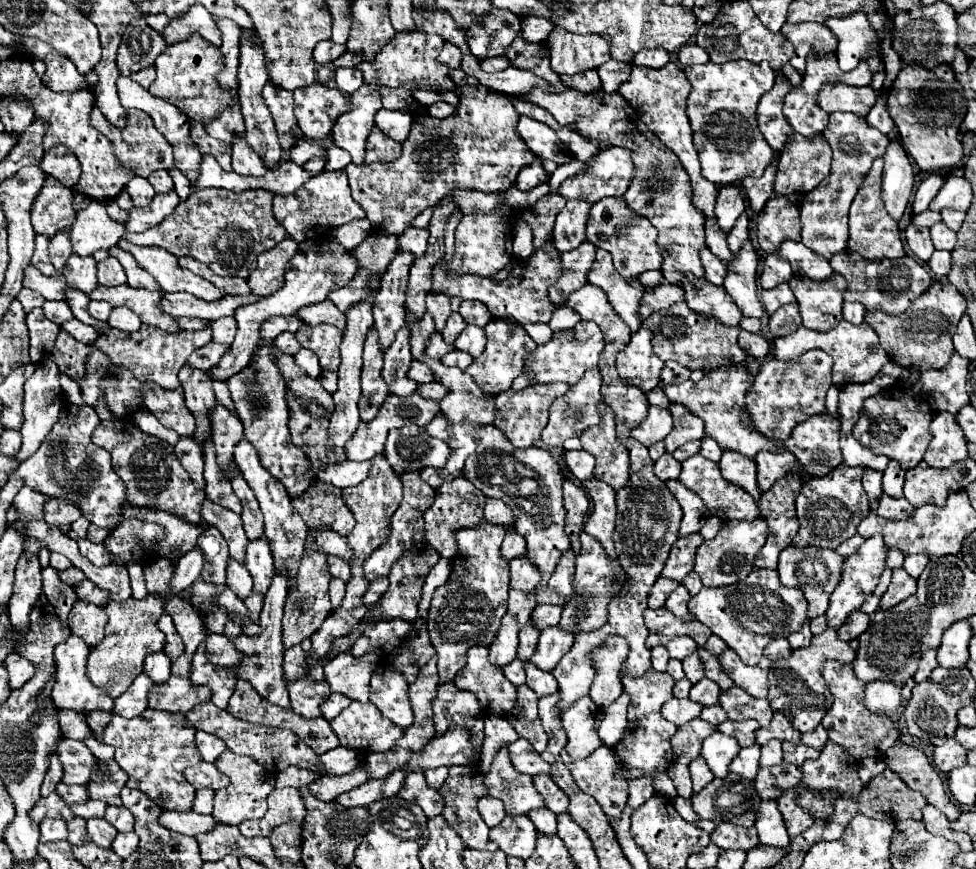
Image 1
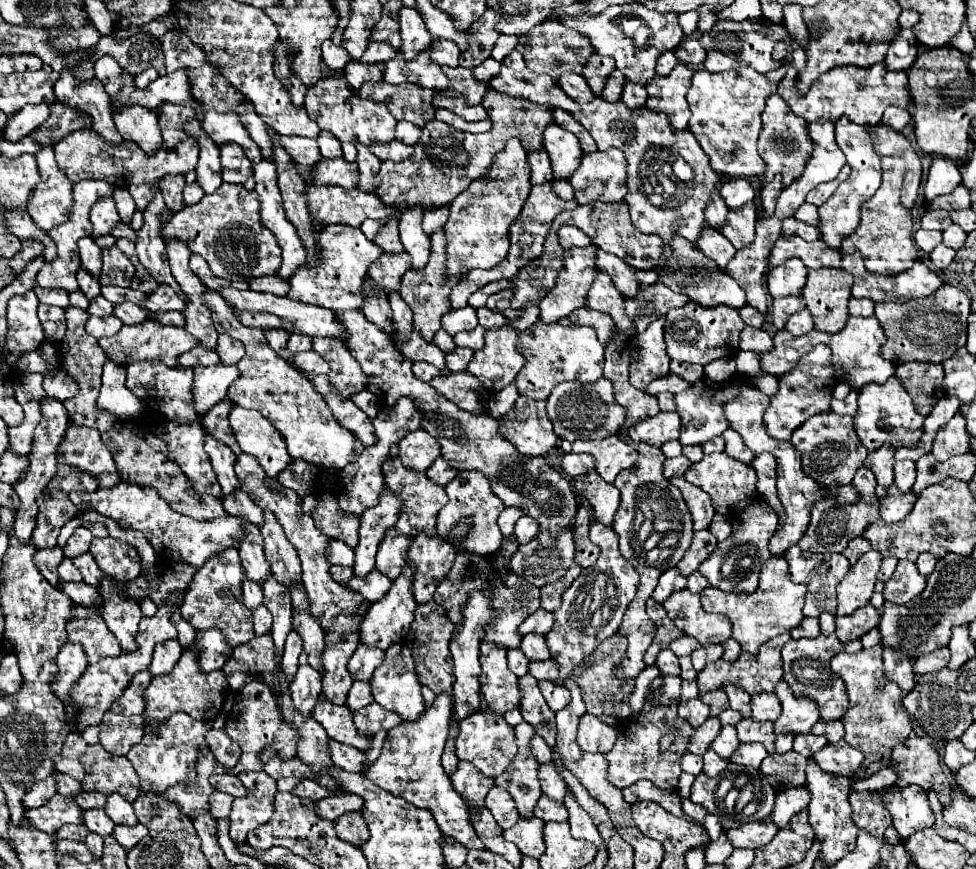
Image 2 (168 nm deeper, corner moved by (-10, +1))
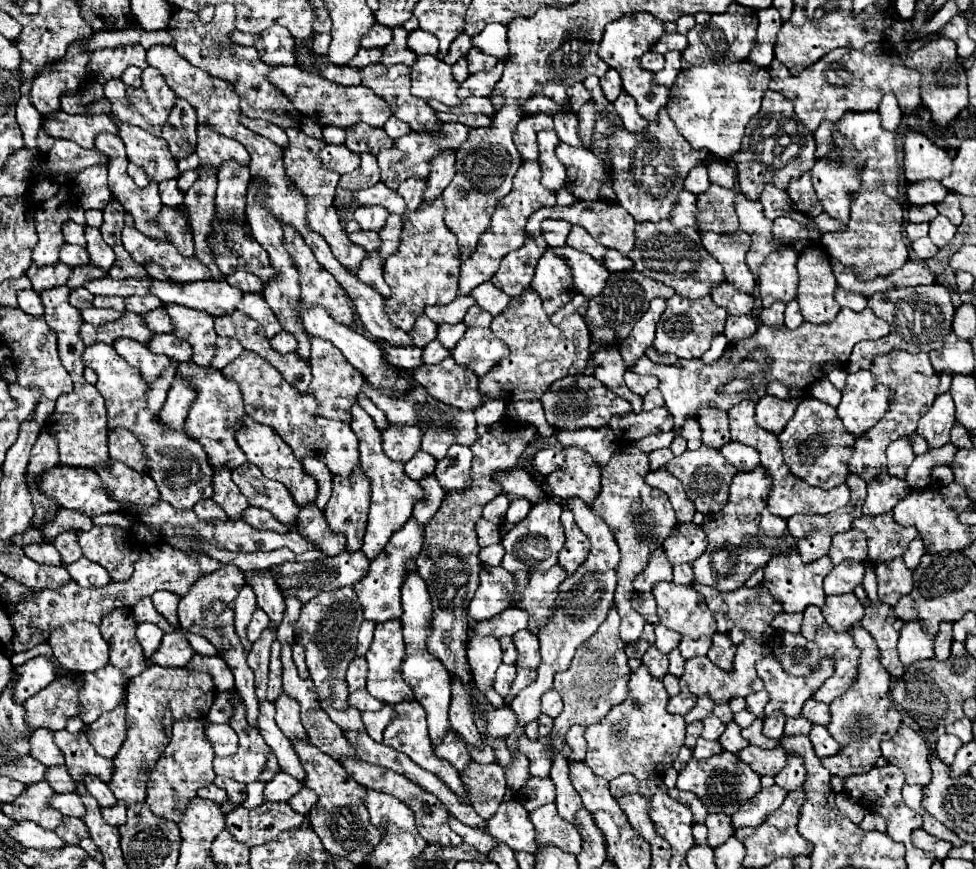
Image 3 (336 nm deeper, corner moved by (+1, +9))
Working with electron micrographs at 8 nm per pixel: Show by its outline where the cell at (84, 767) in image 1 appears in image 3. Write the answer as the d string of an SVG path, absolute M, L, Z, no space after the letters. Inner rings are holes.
M39 728L39 730L33 732L33 740L29 740L29 742L31 742L31 756L41 760L41 764L47 764L47 766L61 766L61 764L65 764L63 752L55 744L53 730Z

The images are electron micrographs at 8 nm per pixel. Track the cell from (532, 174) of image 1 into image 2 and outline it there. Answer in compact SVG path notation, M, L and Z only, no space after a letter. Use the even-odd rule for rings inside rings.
M544 150L530 152L528 162L532 168L532 178L530 178L532 184L544 184L544 182L552 180L552 166L548 160L548 152L544 152Z

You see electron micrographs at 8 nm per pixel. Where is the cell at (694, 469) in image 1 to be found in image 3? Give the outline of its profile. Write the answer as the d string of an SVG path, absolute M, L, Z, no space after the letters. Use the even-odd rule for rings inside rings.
M701 446L699 450L685 450L681 456L677 456L675 460L671 460L665 466L675 478L681 480L681 484L687 490L687 496L695 502L697 510L703 514L711 514L711 512L719 512L729 498L729 484L733 480L733 476L737 474L737 468L725 458L721 456L719 450L713 450L709 446Z

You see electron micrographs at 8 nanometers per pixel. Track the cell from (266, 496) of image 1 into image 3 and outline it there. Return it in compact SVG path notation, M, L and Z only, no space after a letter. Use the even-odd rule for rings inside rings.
M295 644L295 646L293 646L293 662L295 662L299 674L301 674L303 678L309 678L309 668L307 668L307 664L305 664L305 648L303 648L303 644Z

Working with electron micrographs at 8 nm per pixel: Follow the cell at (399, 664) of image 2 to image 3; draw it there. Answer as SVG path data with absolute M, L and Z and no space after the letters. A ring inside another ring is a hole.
M391 620L385 624L377 624L375 628L375 640L367 652L367 664L369 664L369 672L367 672L367 692L385 702L385 704L399 704L399 702L413 702L413 690L409 688L409 684L403 682L401 678L401 662L405 656L405 646L403 646L403 636L401 636L401 622L399 620Z

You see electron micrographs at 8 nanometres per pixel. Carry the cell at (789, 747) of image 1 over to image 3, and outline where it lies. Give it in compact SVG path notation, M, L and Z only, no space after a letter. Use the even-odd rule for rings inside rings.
M803 716L787 718L787 722L785 722L785 736L797 736L797 734L809 736L811 728L813 728L813 724L809 720L805 720Z

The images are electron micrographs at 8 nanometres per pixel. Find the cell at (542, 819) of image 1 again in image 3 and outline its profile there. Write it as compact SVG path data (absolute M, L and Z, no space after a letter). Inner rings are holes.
M531 778L525 788L521 788L521 792L515 794L515 800L521 802L525 806L525 810L533 812L549 802L555 802L555 788L553 782L547 780L539 780L539 778Z

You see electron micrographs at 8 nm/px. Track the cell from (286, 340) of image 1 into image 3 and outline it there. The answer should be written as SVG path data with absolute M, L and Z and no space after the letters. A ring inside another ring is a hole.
M283 330L277 336L273 336L271 346L273 346L273 350L277 350L281 354L289 354L289 352L295 352L297 350L297 340L295 340L293 334L289 334L289 332Z

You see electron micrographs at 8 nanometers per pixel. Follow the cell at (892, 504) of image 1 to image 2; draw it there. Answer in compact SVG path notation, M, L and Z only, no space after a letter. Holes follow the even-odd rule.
M894 484L888 488L886 496L880 500L880 518L884 522L900 522L908 512L912 510L912 504L916 502L916 494L910 492L900 492Z

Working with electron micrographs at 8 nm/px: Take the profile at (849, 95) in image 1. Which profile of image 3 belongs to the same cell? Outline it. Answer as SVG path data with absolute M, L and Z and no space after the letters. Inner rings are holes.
M877 42L867 44L861 50L835 48L833 52L823 56L821 60L817 60L817 64L811 64L797 76L793 76L783 64L773 60L773 64L769 66L769 74L771 74L769 88L783 94L785 98L789 98L795 104L797 118L811 132L815 132L823 120L837 122L847 112L877 110L881 98L887 92L895 94L903 112L913 112L913 110L921 108L921 96L919 96L921 76L917 70L909 70L903 66L899 52L889 42L885 42L885 48L883 48L883 42L881 42L881 46Z

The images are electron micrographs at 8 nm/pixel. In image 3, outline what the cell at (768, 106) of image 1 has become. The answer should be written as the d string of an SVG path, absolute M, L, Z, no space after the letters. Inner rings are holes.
M767 90L763 96L761 112L757 112L757 116L753 116L753 120L747 124L741 152L733 156L733 160L739 172L737 178L741 192L749 200L757 200L763 184L775 184L777 188L785 190L791 178L797 178L801 172L815 166L815 138L805 128L805 124L797 120L793 104L789 104L789 100L785 100L785 96L781 96L779 92Z

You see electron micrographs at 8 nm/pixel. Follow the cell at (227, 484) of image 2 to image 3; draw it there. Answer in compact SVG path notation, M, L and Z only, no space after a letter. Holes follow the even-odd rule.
M217 468L213 474L213 502L217 502L229 518L241 518L243 508L247 508L245 496L231 480L229 468Z

